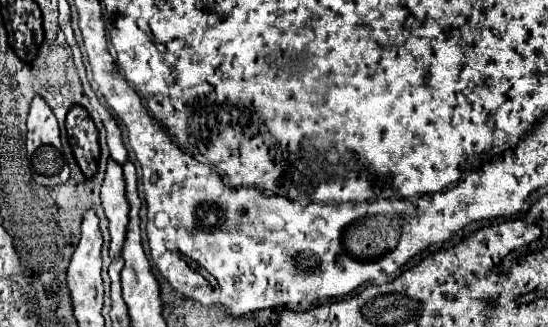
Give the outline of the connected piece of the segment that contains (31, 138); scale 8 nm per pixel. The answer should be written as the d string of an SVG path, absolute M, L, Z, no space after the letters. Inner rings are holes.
M35 96L27 118L27 154L31 156L43 144L53 144L55 148L61 148L59 126L47 102L41 96Z

